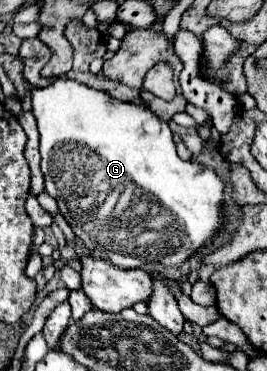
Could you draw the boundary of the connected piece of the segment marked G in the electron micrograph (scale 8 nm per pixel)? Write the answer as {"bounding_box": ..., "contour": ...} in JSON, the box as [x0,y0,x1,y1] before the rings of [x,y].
{"bounding_box":[31,78,225,268],"contour":[[[57,78],[45,88],[31,88],[31,112],[37,120],[37,128],[41,134],[41,172],[45,176],[45,192],[51,194],[57,200],[61,216],[67,220],[67,224],[73,228],[77,238],[91,250],[101,252],[107,260],[111,260],[119,268],[149,268],[149,264],[161,264],[161,266],[181,266],[189,256],[199,252],[205,244],[209,244],[225,226],[225,214],[223,214],[223,190],[225,182],[219,178],[219,174],[203,164],[197,162],[185,162],[177,156],[173,132],[169,130],[169,124],[161,118],[157,118],[147,106],[133,104],[133,102],[121,102],[111,98],[105,92],[93,90],[85,84],[79,84],[75,80]]]}

